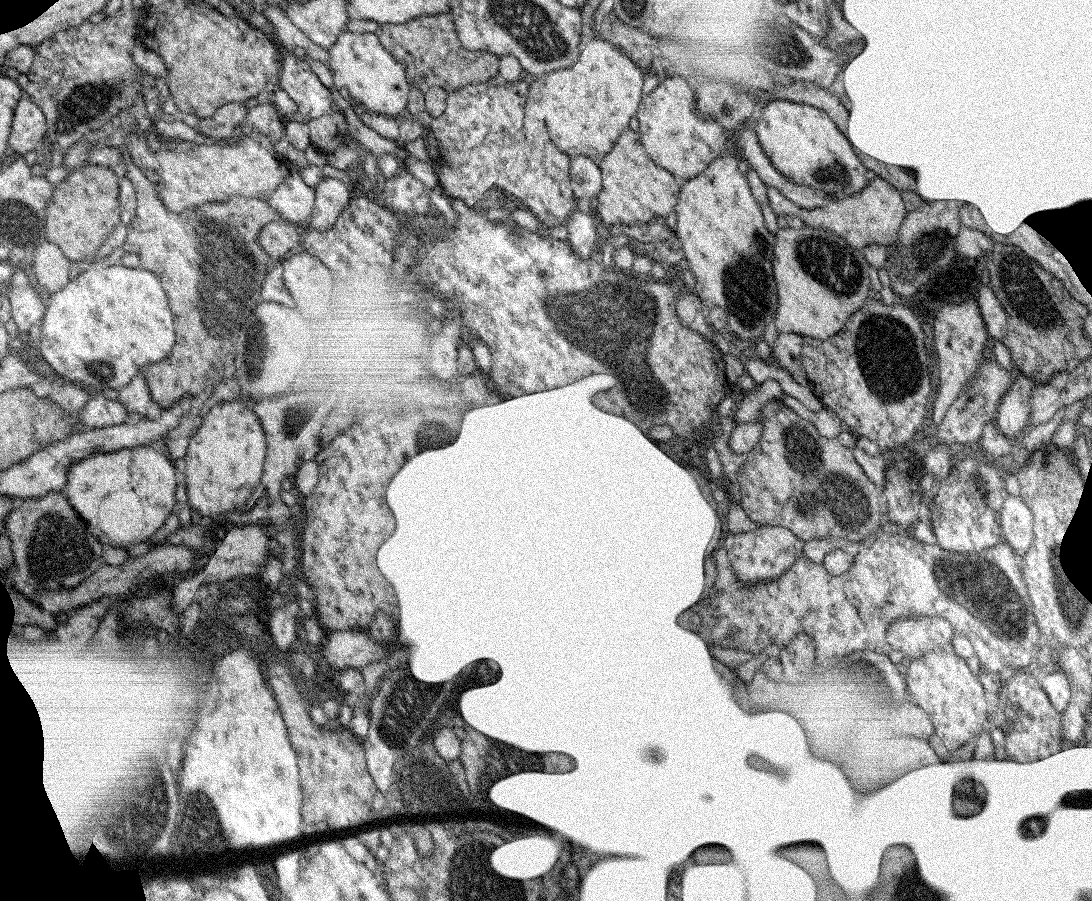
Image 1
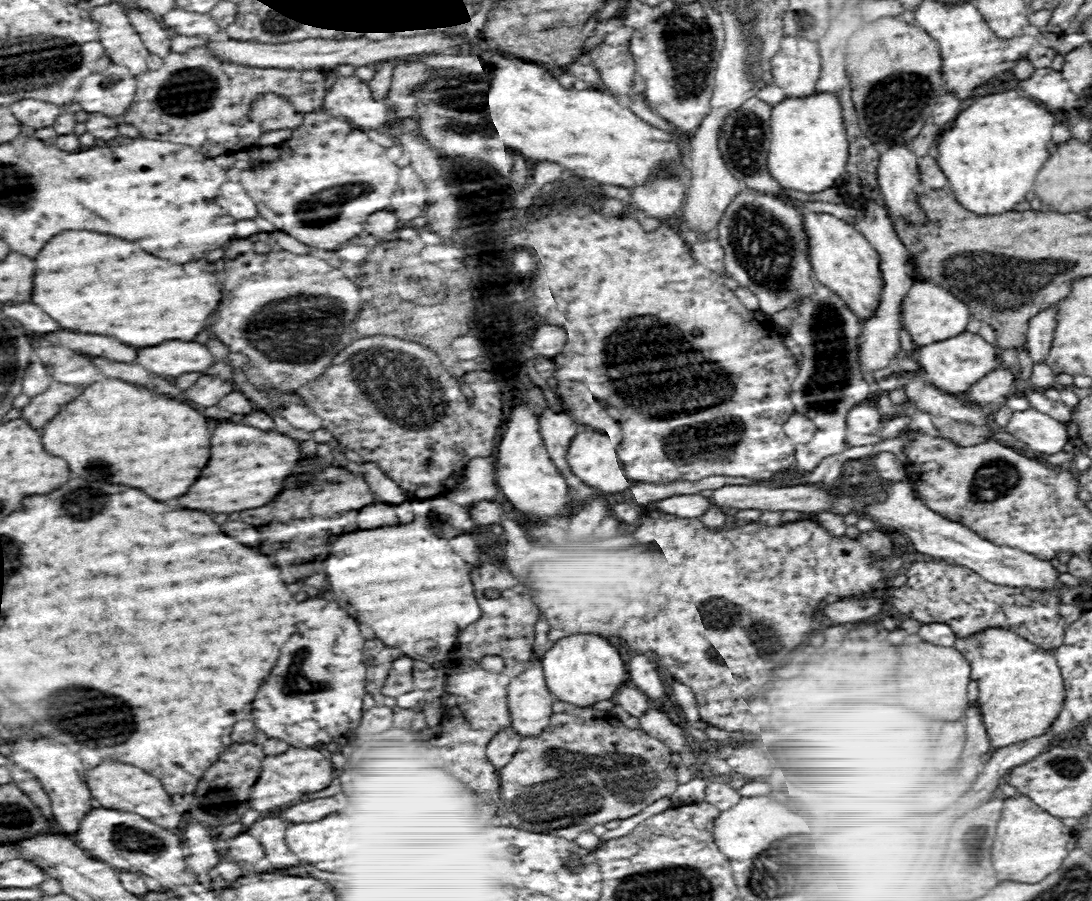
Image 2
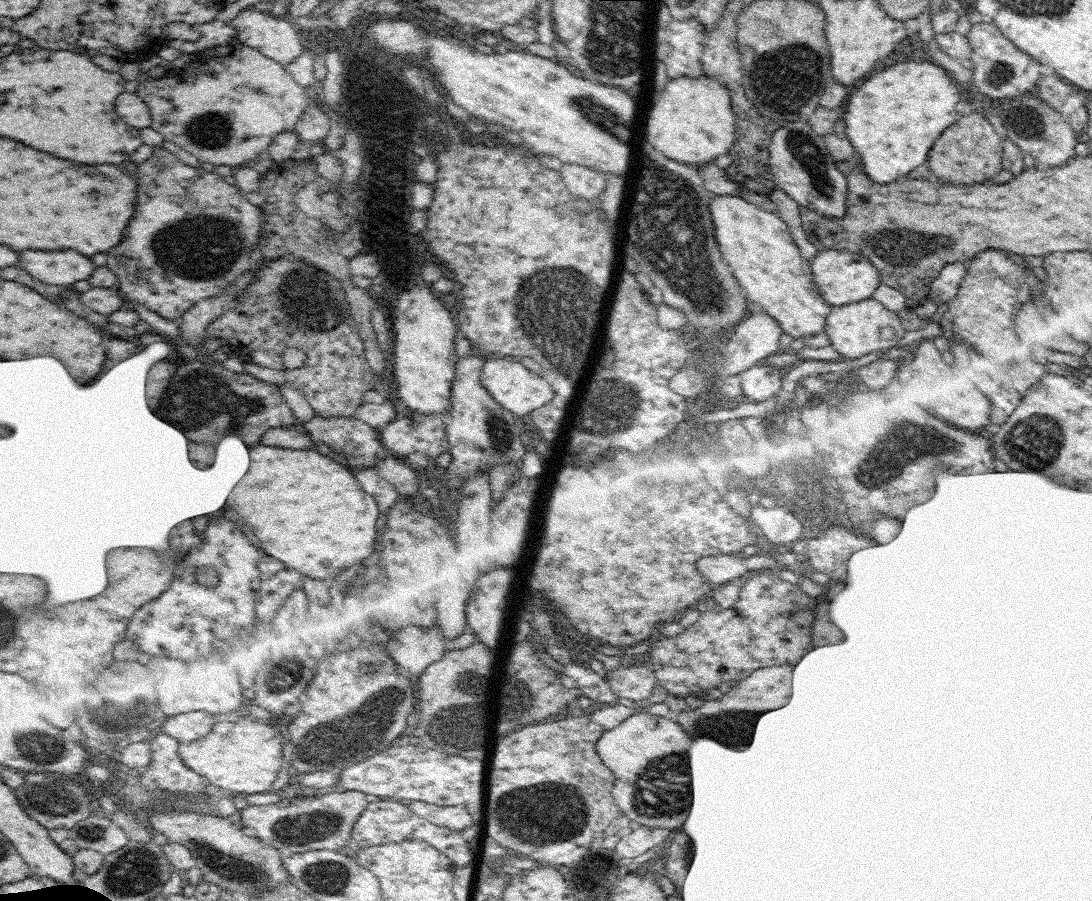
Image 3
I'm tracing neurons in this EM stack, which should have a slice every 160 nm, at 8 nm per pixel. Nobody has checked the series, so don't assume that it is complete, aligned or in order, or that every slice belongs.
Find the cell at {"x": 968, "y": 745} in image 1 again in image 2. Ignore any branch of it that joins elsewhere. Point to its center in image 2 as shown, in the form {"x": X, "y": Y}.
{"x": 271, "y": 832}

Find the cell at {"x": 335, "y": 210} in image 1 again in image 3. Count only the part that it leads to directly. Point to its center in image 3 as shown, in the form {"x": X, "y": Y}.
{"x": 961, "y": 405}

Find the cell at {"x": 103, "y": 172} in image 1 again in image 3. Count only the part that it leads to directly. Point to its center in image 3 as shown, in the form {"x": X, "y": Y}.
{"x": 963, "y": 158}

